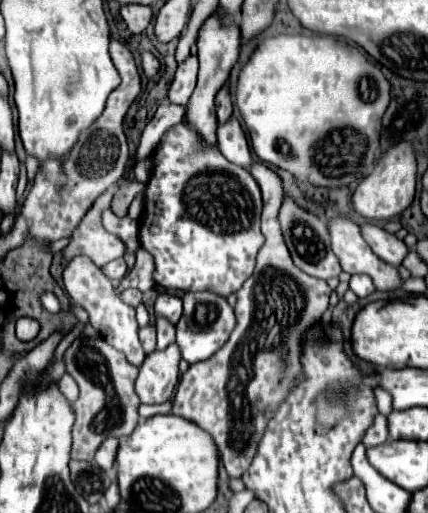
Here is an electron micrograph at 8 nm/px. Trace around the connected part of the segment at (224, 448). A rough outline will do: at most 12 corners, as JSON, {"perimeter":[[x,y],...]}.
{"perimeter":[[262,163],[262,233],[236,327],[190,365],[174,415],[212,435],[230,477],[302,375],[326,281],[292,263],[280,177]]}

